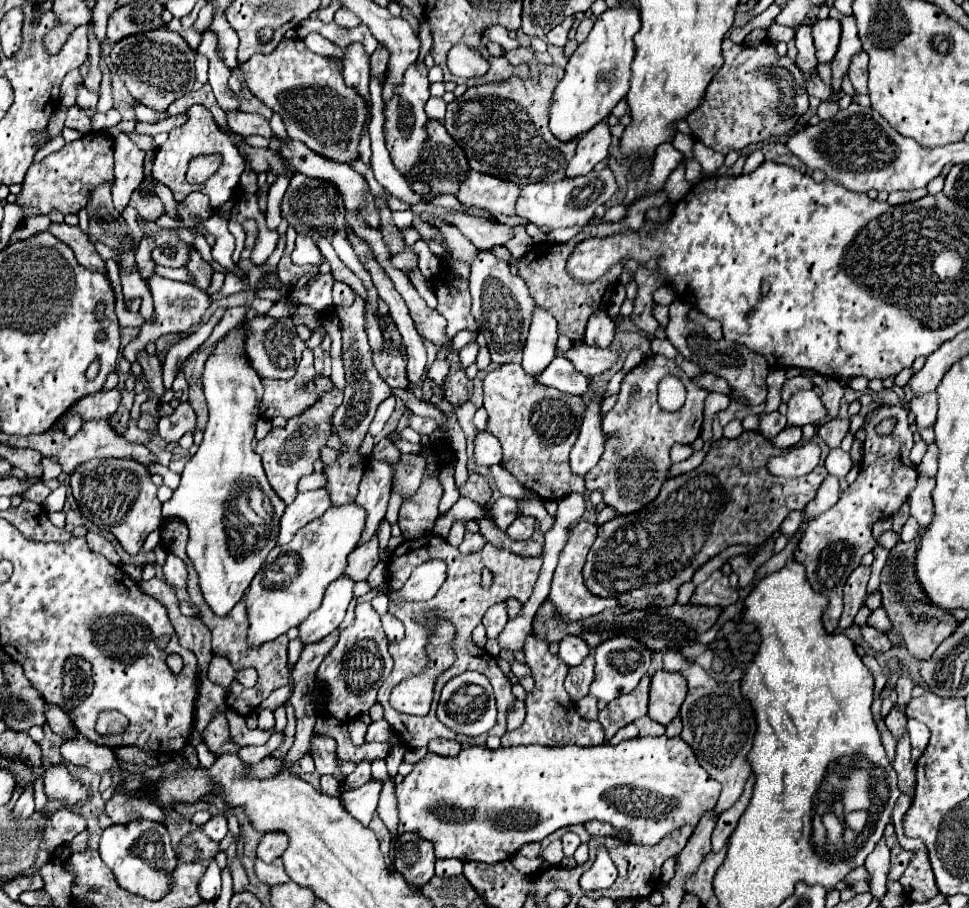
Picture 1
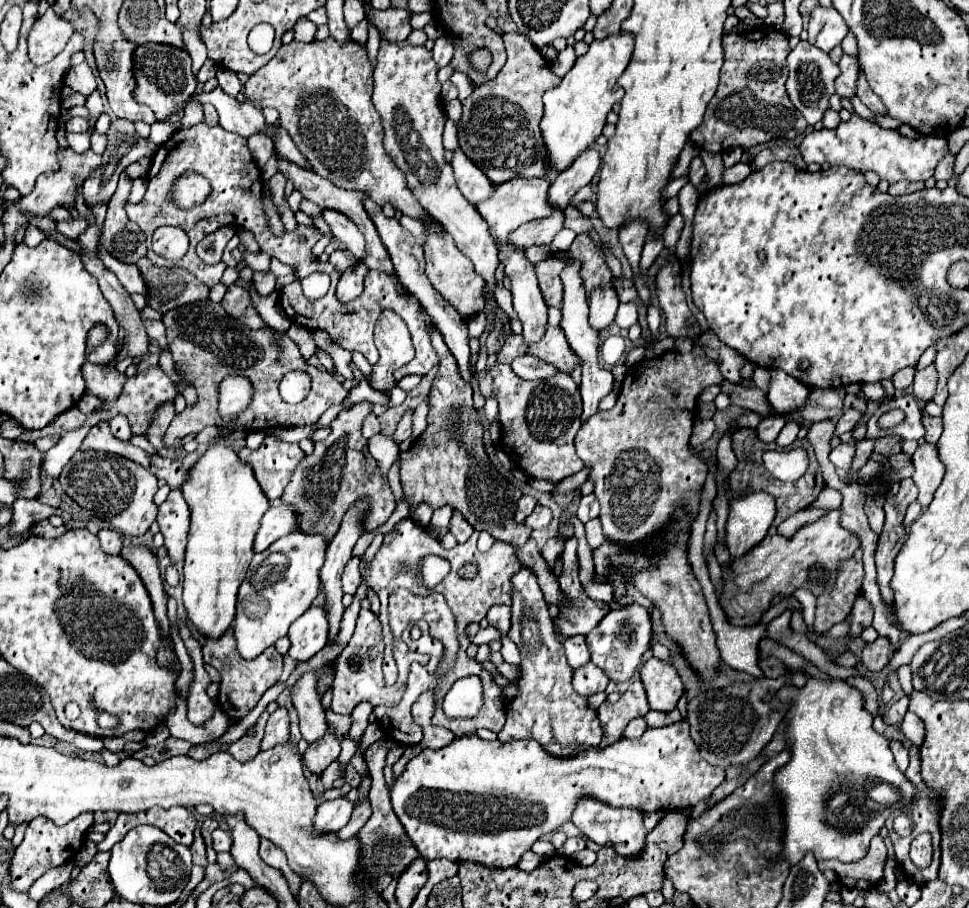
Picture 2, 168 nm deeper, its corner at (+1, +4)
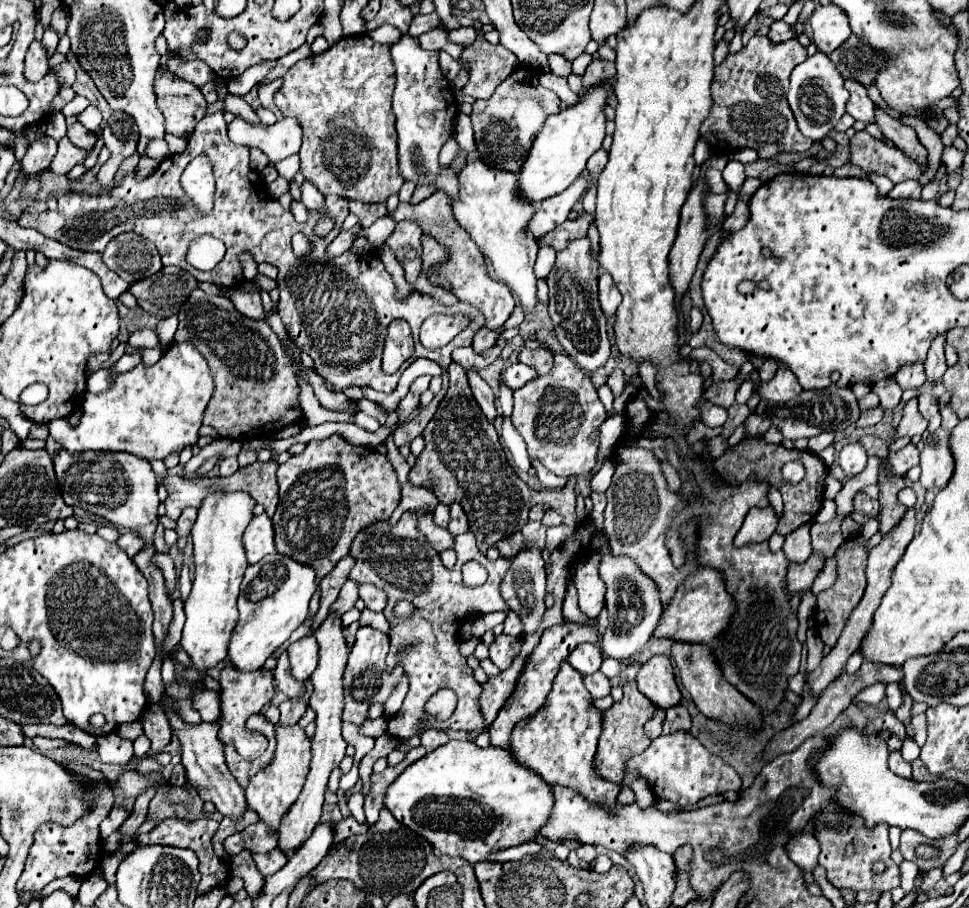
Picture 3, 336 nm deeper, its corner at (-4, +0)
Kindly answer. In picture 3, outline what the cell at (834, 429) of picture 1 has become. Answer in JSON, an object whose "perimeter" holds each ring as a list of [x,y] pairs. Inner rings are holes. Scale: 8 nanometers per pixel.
{"perimeter":[[[881,406],[871,408],[871,410],[863,410],[863,412],[861,412],[861,418],[859,418],[859,422],[857,422],[857,428],[875,426],[875,424],[883,418],[883,414],[885,414],[885,410],[883,410]]]}

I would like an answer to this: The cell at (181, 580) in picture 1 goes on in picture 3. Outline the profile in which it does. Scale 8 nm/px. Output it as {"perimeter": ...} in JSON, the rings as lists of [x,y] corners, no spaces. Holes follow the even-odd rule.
{"perimeter":[[[185,508],[183,514],[177,520],[177,534],[179,536],[189,536],[189,532],[195,524],[195,518],[197,518],[197,510],[195,508]]]}

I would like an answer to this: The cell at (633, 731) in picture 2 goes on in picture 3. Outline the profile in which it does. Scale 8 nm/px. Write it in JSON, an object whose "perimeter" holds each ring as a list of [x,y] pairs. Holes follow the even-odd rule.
{"perimeter":[[[655,708],[655,716],[645,724],[645,734],[649,738],[657,738],[661,734],[661,728],[663,728],[663,716],[665,716],[665,710],[661,708]]]}

